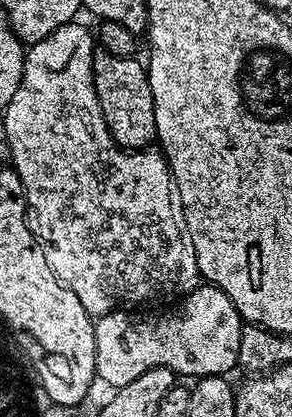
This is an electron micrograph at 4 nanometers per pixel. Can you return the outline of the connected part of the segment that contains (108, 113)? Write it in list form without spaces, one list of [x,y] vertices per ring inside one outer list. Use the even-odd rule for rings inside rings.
[[[99,49],[91,56],[93,81],[105,125],[116,143],[124,149],[147,149],[156,142],[153,93],[146,66],[135,57],[117,57]]]

